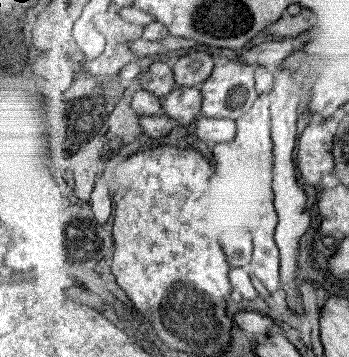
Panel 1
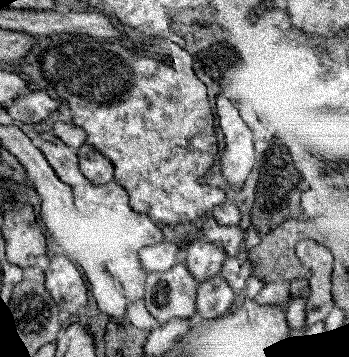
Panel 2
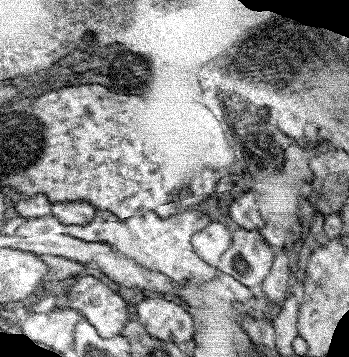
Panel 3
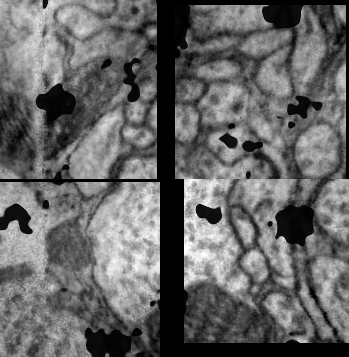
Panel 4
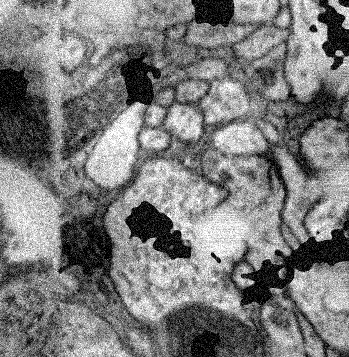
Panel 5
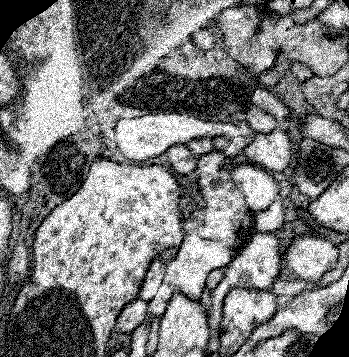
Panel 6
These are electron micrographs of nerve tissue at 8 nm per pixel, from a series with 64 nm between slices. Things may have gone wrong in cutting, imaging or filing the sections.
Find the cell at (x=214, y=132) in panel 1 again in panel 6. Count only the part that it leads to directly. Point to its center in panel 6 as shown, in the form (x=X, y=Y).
(x=255, y=184)

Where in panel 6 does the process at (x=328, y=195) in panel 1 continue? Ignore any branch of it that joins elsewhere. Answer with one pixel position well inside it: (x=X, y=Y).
(x=242, y=312)

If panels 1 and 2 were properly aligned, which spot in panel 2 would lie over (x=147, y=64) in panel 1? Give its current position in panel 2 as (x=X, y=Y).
(x=246, y=252)

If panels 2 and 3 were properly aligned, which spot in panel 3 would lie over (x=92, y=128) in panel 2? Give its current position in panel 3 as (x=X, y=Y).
(x=46, y=186)

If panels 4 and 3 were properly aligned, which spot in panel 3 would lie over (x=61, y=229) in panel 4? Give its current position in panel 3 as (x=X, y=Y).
(x=150, y=72)

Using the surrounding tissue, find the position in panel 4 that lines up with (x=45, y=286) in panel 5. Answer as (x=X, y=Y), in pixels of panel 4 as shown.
(x=30, y=289)

